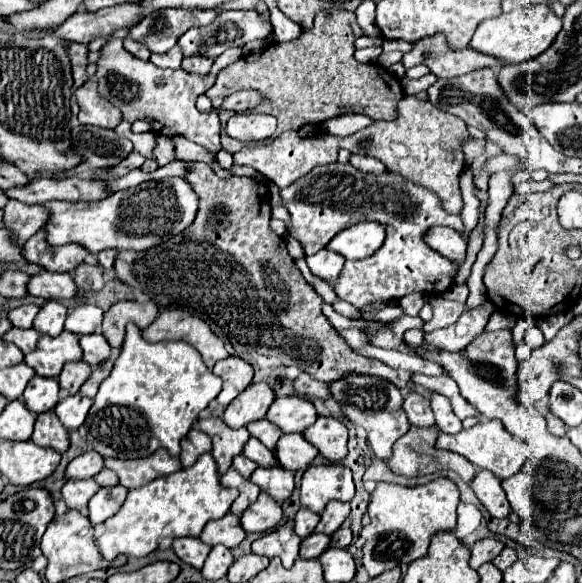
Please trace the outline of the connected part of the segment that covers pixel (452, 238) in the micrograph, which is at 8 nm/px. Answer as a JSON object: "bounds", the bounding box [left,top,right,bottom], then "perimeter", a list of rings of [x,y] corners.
{"bounds":[424,228,466,264],"perimeter":[[[430,228],[424,234],[424,240],[432,250],[436,250],[440,254],[444,252],[446,258],[450,258],[454,262],[462,264],[466,258],[466,242],[452,228]]]}

